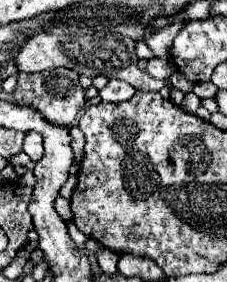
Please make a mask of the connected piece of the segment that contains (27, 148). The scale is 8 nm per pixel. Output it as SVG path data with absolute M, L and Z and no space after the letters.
M35 131L27 133L25 135L25 143L23 143L23 151L33 159L33 161L39 161L41 155L43 155L43 137Z

